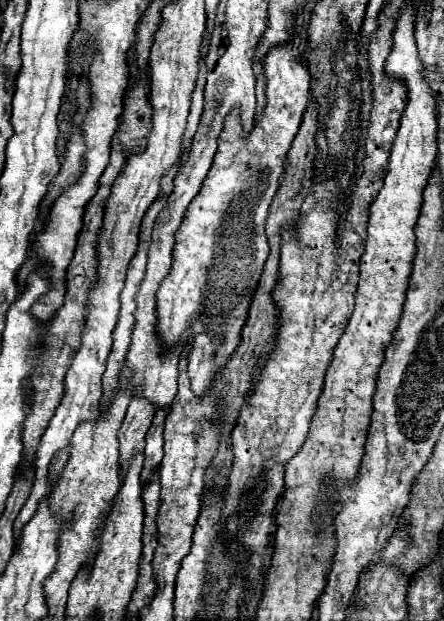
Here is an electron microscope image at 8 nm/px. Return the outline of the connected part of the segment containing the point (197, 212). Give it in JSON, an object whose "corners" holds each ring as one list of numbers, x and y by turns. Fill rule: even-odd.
{"corners":[[292,44,272,48,264,64,268,76,266,110,250,134,242,132,236,110,226,116,212,168,176,232,172,270,156,294,158,330,164,344,192,342,188,376,196,394,208,388,212,374,226,364,240,342,240,330,268,258,264,234,268,206,278,190,288,148,310,102,310,72,300,58,292,56]]}

